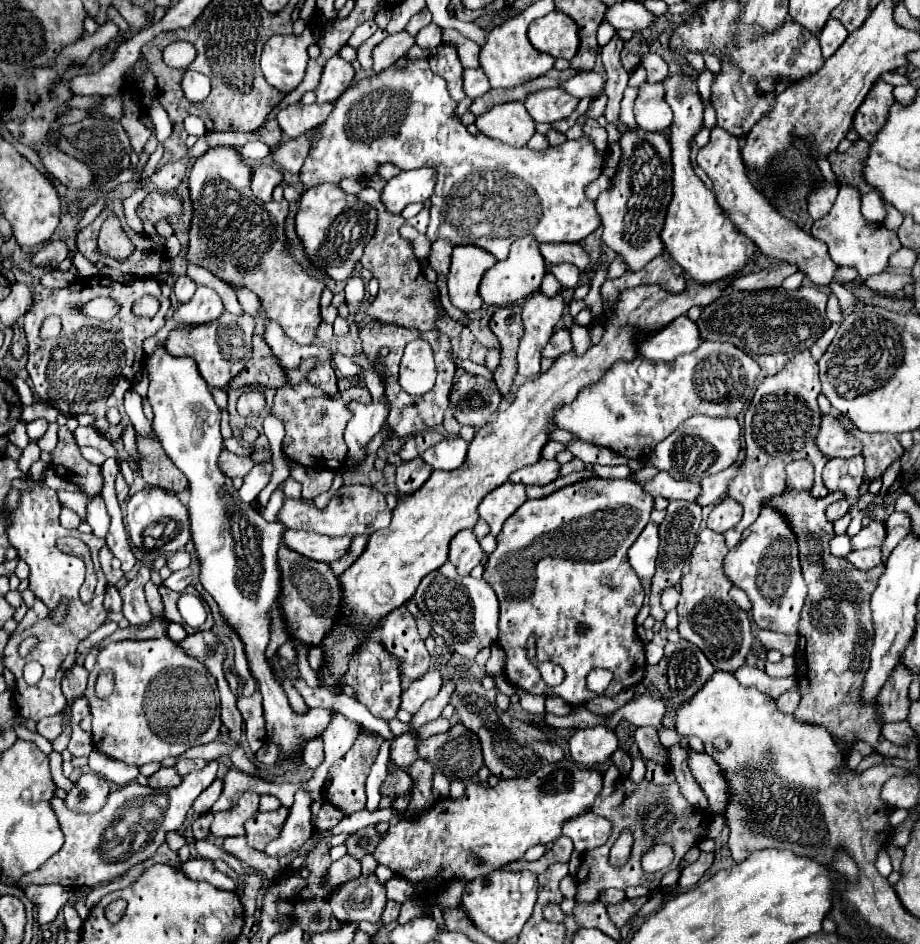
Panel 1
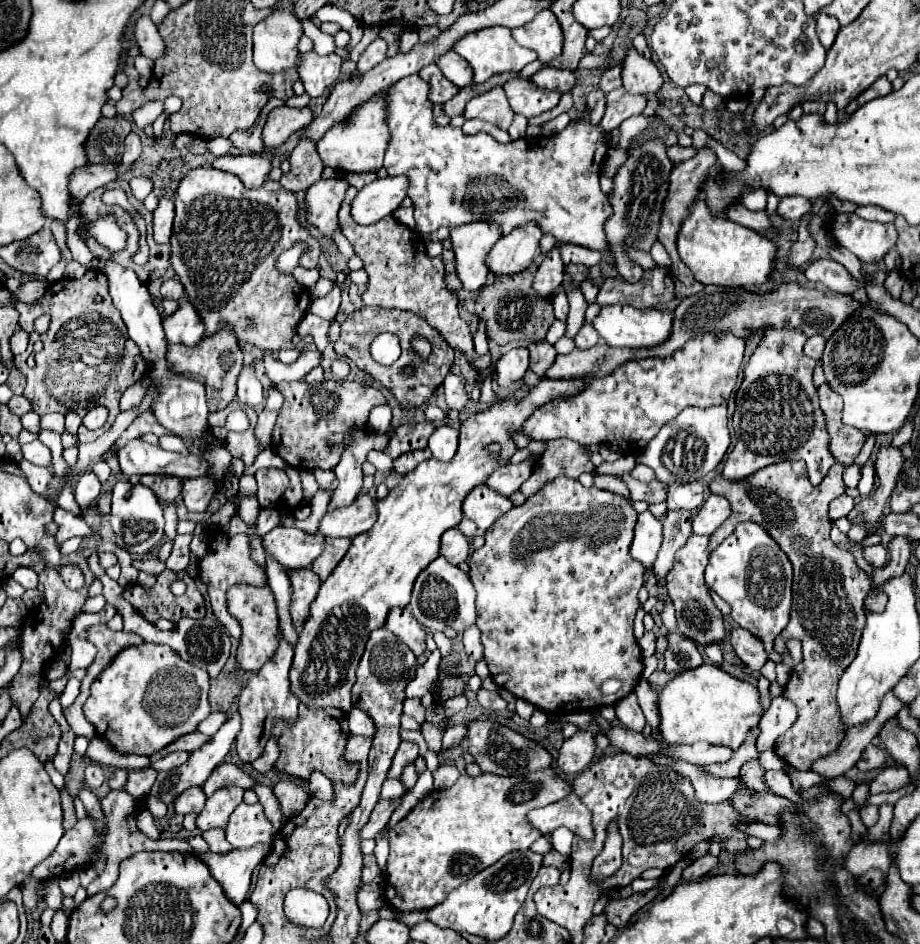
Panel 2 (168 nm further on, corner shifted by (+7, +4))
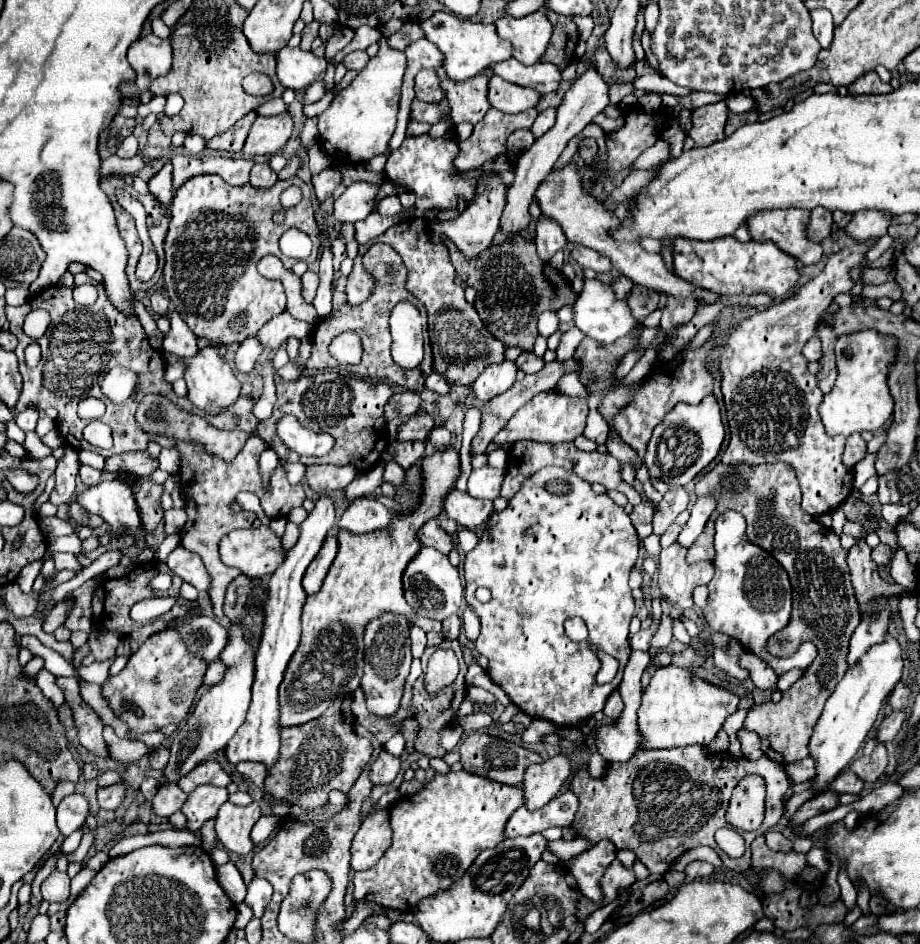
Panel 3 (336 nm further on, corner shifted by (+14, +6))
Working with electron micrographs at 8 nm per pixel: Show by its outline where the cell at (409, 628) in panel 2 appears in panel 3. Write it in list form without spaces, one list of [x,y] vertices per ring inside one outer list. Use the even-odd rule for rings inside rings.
[[[410,623],[410,647],[414,657],[420,657],[422,651],[426,649],[426,633],[414,623]]]

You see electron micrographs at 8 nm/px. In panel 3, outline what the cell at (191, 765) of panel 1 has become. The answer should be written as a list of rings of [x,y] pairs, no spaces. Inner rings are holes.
[[[158,747],[156,751],[152,751],[148,755],[148,761],[150,761],[150,767],[152,769],[164,769],[166,763],[168,763],[168,755],[170,755],[170,749],[168,747]]]

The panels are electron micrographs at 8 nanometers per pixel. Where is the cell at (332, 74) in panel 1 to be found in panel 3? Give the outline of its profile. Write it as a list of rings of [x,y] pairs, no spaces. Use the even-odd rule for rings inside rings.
[[[300,47],[280,49],[276,55],[276,61],[278,61],[280,83],[294,91],[308,89],[326,71],[324,57],[316,57],[312,51],[304,51]]]

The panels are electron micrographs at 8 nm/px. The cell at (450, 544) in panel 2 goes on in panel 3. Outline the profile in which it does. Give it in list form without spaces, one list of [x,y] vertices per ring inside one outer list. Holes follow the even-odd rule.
[[[436,519],[422,525],[422,529],[418,531],[418,539],[420,539],[422,545],[434,547],[434,549],[438,549],[438,551],[444,553],[444,555],[448,555],[448,553],[454,549],[452,535],[448,535],[448,533],[438,525]]]

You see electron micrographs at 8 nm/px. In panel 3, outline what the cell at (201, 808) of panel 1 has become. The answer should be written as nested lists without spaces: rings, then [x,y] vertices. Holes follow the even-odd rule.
[[[160,785],[156,797],[152,799],[154,813],[160,817],[170,817],[172,813],[180,811],[186,803],[186,793],[178,785]]]

